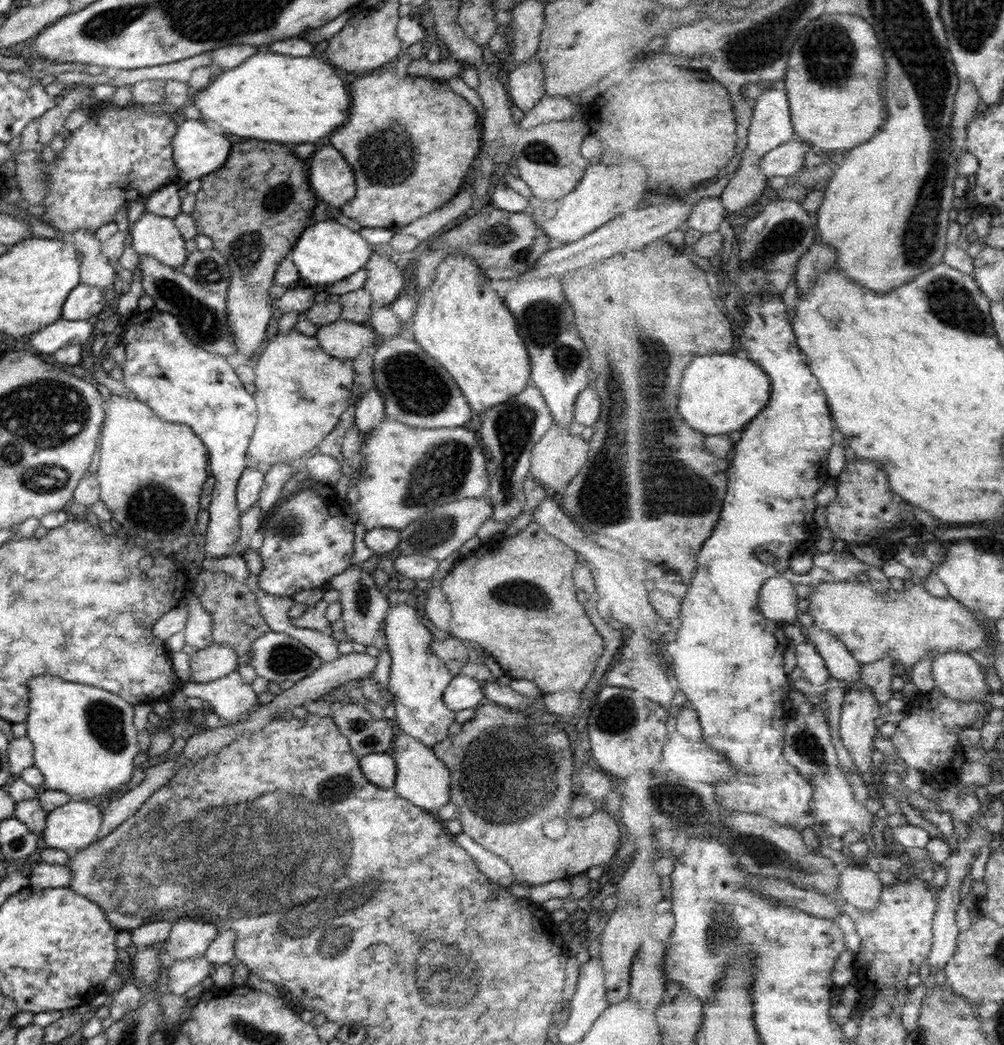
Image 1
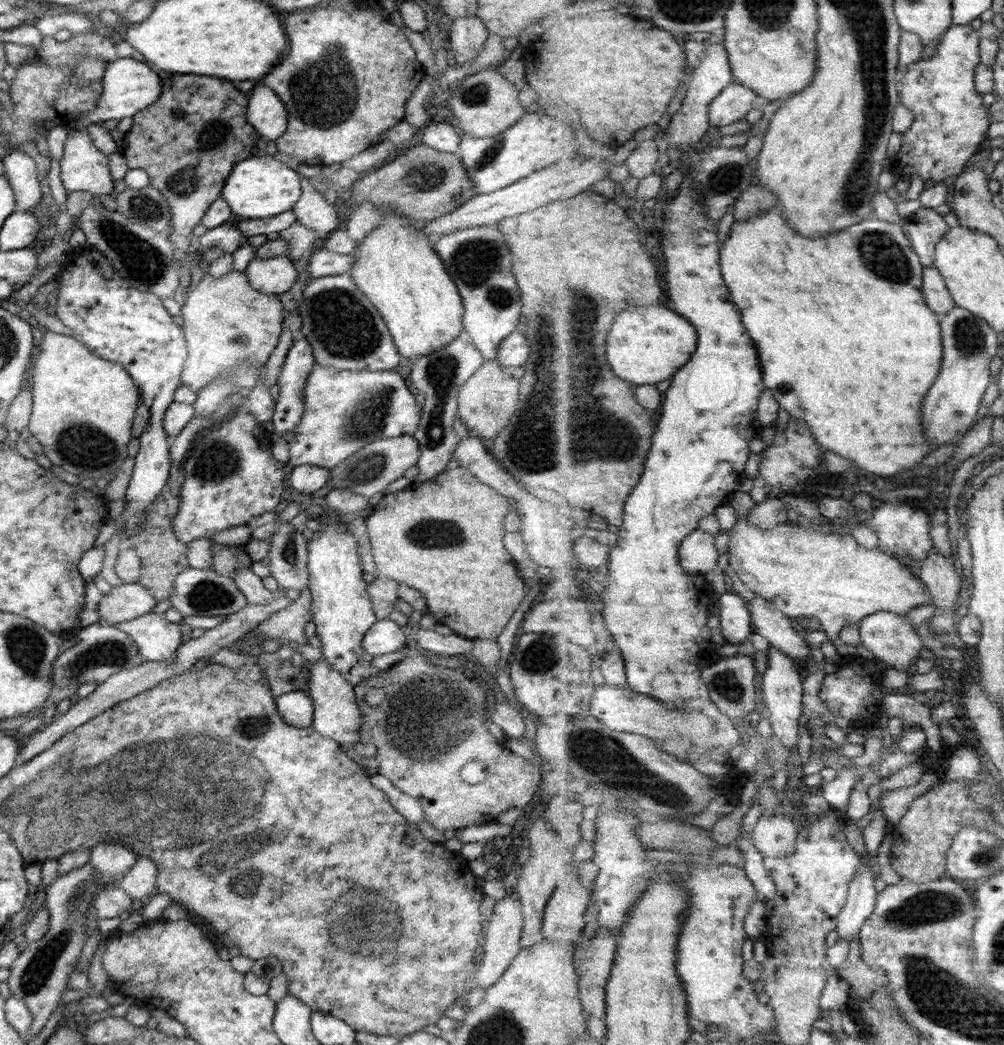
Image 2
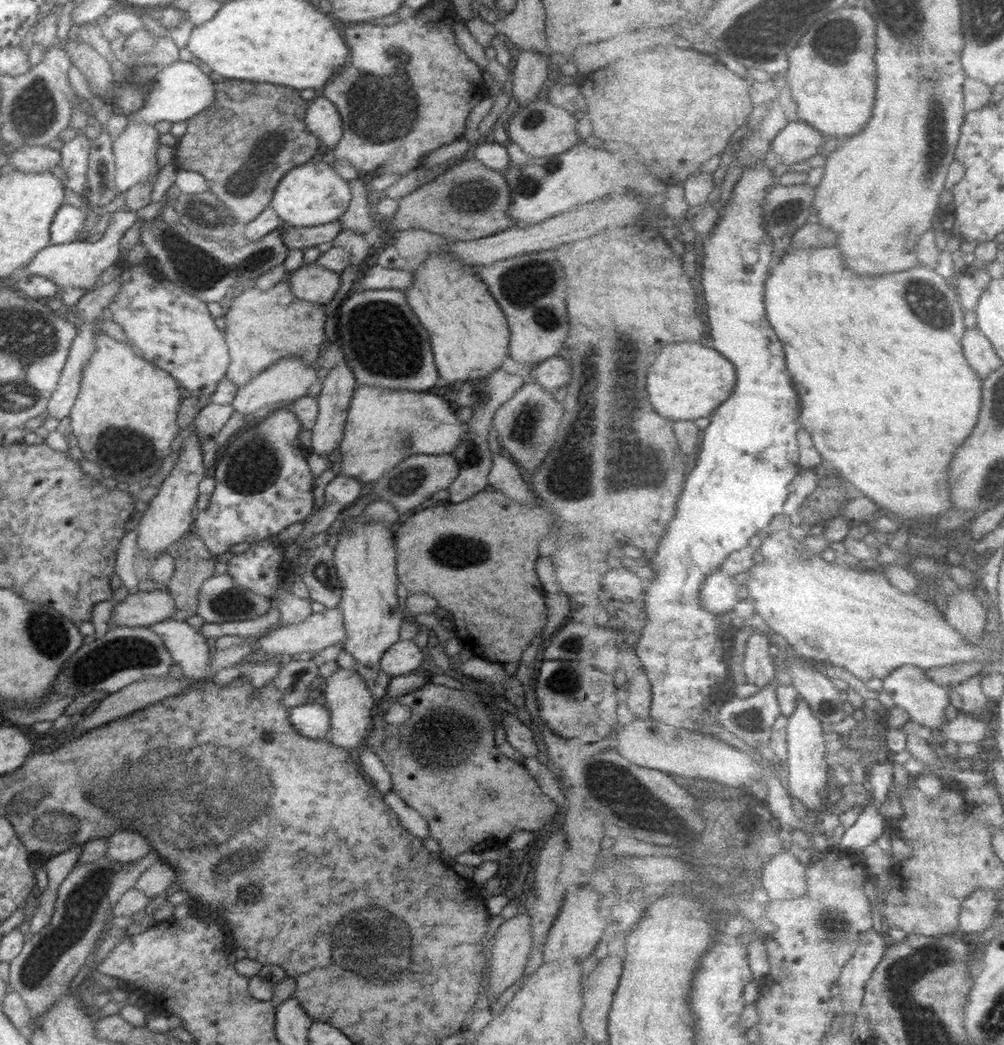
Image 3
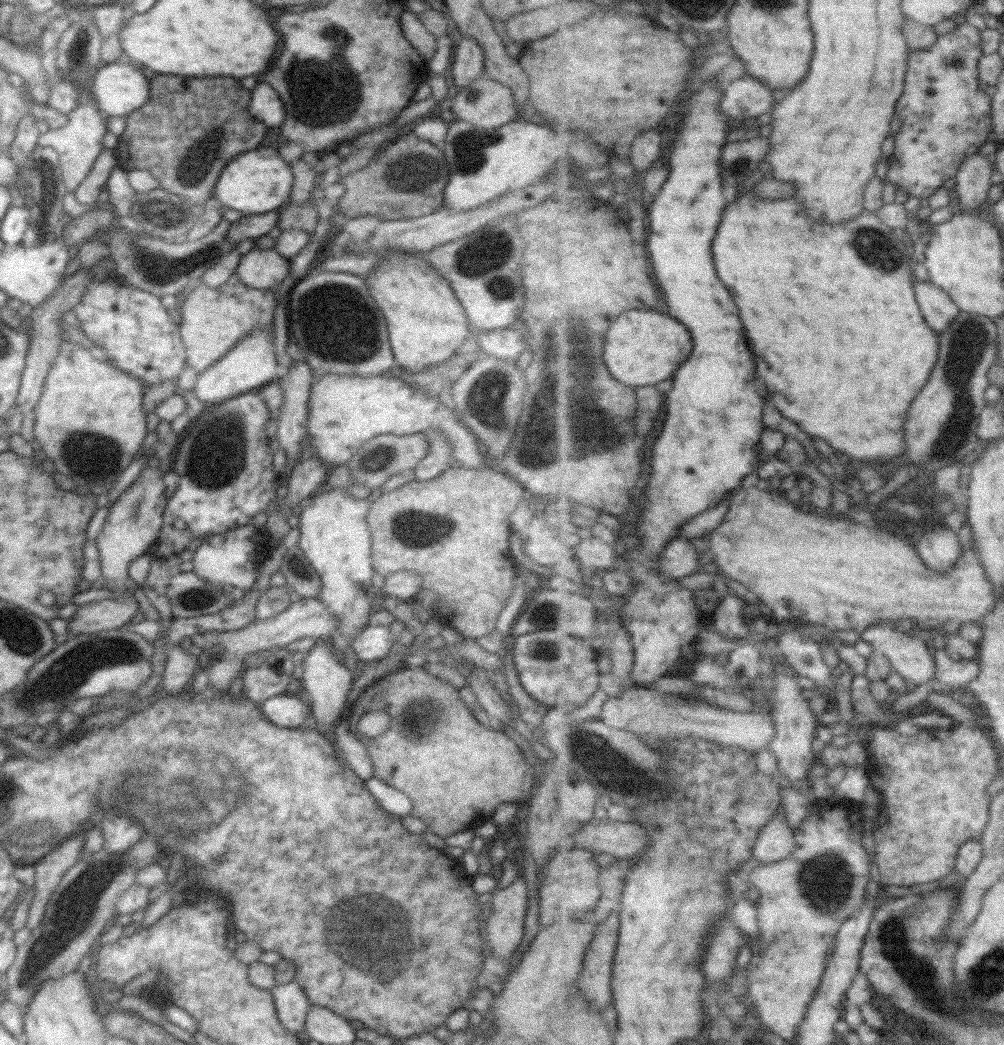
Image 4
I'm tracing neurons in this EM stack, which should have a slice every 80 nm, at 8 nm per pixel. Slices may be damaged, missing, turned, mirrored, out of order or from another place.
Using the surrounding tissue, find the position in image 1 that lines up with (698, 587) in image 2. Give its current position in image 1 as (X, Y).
(774, 637)

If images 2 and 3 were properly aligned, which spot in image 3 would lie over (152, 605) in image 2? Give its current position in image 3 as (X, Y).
(179, 608)

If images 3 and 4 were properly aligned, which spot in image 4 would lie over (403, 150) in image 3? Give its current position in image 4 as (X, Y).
(347, 134)

